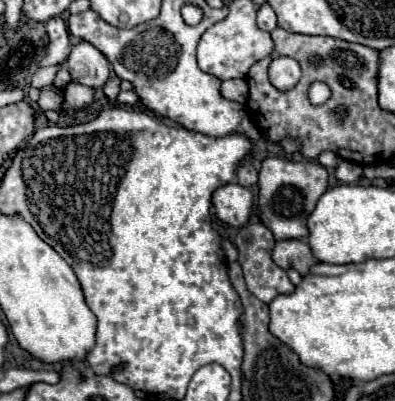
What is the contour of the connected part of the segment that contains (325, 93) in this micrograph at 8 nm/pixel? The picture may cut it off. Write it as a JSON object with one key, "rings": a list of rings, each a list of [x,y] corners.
{"rings":[[[313,82],[311,84],[311,88],[309,88],[309,100],[313,104],[325,104],[329,100],[329,96],[331,96],[331,90],[329,90],[329,86],[325,82]]]}

